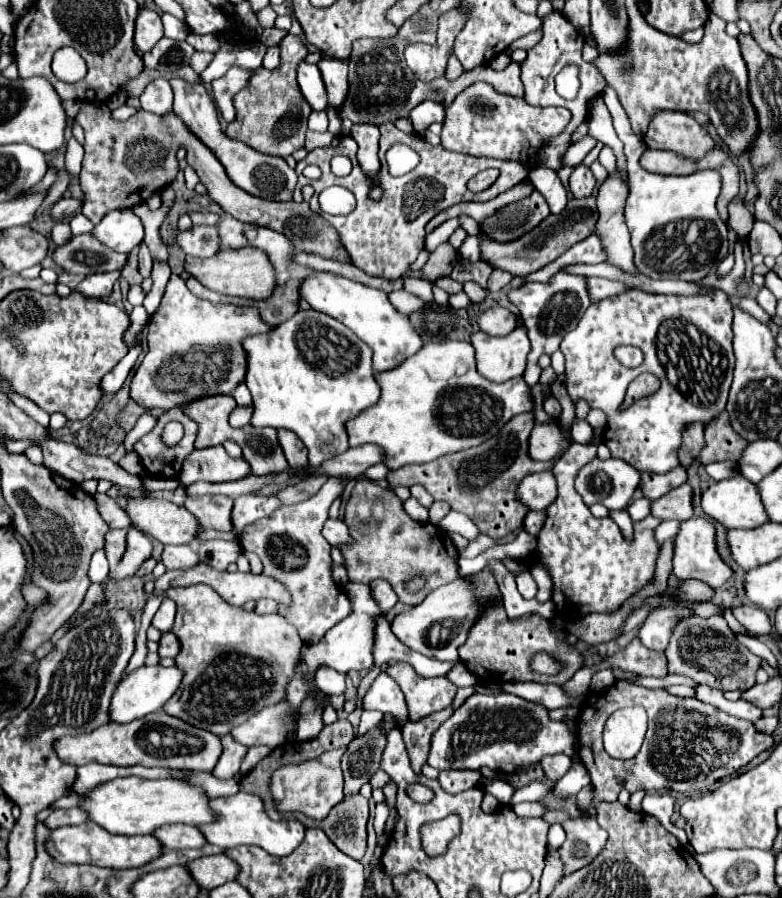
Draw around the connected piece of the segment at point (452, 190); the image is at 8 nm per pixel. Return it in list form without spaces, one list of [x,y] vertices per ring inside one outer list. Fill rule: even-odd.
[[[383,123],[381,125],[381,139],[379,139],[379,157],[381,157],[381,187],[383,187],[383,199],[379,199],[379,203],[371,203],[371,199],[363,197],[363,171],[357,165],[355,159],[357,153],[357,143],[353,141],[351,135],[337,135],[333,137],[329,147],[321,147],[321,149],[313,149],[307,159],[297,163],[297,175],[299,175],[299,183],[293,195],[293,201],[301,203],[303,201],[303,193],[301,187],[311,185],[315,189],[309,207],[323,215],[331,227],[335,227],[335,231],[341,237],[343,247],[347,249],[351,263],[357,265],[359,269],[363,269],[367,275],[375,275],[375,277],[383,277],[383,279],[399,279],[403,273],[409,271],[409,265],[417,259],[419,251],[425,245],[425,225],[443,209],[461,203],[461,201],[491,201],[495,199],[499,193],[511,189],[513,185],[521,183],[529,171],[523,171],[523,167],[519,167],[519,163],[505,163],[505,161],[495,161],[495,159],[487,159],[487,157],[471,157],[471,155],[463,155],[463,153],[455,153],[455,151],[447,151],[441,145],[431,145],[427,141],[423,141],[421,135],[417,133],[403,133],[399,131],[393,123]],[[393,143],[403,143],[407,147],[411,147],[413,151],[419,153],[421,161],[419,165],[409,171],[407,175],[401,177],[393,177],[387,171],[387,163],[385,163],[385,153]],[[333,155],[347,155],[353,163],[353,171],[347,177],[337,177],[331,173],[329,161]],[[305,165],[319,165],[323,171],[321,181],[315,183],[307,183],[307,179],[303,177],[303,169]],[[487,167],[497,167],[501,171],[499,179],[493,183],[491,189],[487,189],[481,195],[475,195],[471,191],[467,191],[467,181],[479,171],[479,169],[487,169]],[[331,185],[339,185],[345,187],[349,191],[353,191],[357,205],[353,209],[353,213],[349,215],[327,215],[321,211],[317,197],[325,187]]]

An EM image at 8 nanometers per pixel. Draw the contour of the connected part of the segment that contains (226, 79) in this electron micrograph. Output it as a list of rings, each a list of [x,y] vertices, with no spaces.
[[[231,67],[221,79],[213,81],[213,97],[215,97],[217,109],[219,109],[219,113],[221,113],[227,121],[233,121],[233,119],[235,119],[237,111],[235,111],[235,107],[233,107],[233,97],[235,97],[243,87],[247,87],[249,79],[253,77],[251,73],[253,73],[251,69]]]

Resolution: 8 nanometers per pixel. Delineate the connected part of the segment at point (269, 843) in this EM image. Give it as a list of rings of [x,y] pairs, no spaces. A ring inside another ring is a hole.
[[[237,793],[233,797],[213,799],[211,807],[215,807],[215,811],[219,811],[219,821],[215,821],[213,825],[209,823],[207,827],[199,827],[203,831],[203,835],[207,835],[207,841],[211,845],[219,845],[223,849],[233,849],[239,845],[257,845],[271,855],[283,857],[283,855],[289,855],[291,851],[295,851],[299,847],[299,843],[305,839],[305,825],[301,821],[297,821],[297,819],[273,821],[267,815],[265,805],[257,795]]]

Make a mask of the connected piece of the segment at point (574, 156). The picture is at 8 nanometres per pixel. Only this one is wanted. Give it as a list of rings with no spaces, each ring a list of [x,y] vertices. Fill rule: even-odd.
[[[583,137],[579,143],[573,143],[573,145],[569,147],[567,155],[565,155],[567,167],[577,167],[577,165],[583,161],[583,157],[585,157],[595,145],[597,145],[597,141],[595,141],[593,137]]]

